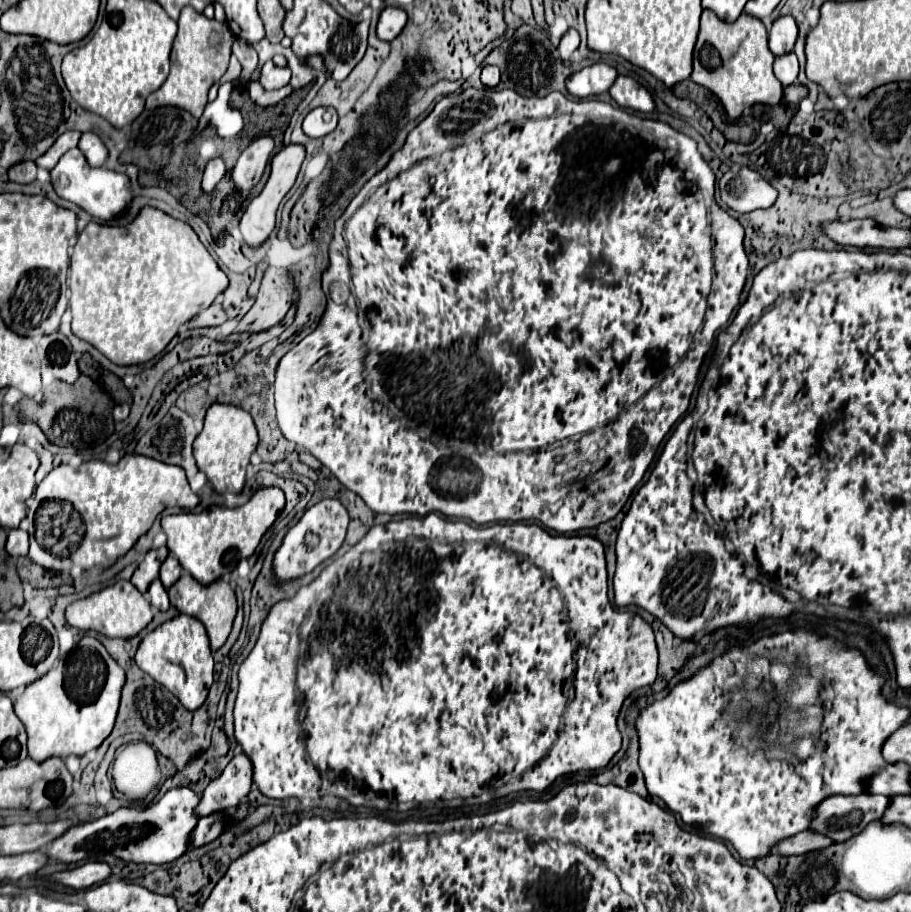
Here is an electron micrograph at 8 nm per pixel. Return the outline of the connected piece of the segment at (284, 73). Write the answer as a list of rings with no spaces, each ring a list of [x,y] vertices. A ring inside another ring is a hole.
[[[269,60],[259,73],[257,83],[261,83],[265,89],[281,89],[283,85],[287,85],[291,79],[291,71],[289,67],[275,67],[273,61]]]

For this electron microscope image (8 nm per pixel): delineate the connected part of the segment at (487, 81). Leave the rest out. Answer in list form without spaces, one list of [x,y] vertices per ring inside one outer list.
[[[485,65],[483,67],[483,71],[481,71],[481,81],[483,81],[483,85],[485,87],[497,87],[497,83],[499,83],[499,69],[497,67],[493,67],[493,65]]]

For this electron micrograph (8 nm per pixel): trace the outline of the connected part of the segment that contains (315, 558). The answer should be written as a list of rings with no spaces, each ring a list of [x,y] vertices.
[[[323,499],[317,505],[309,507],[299,519],[299,523],[287,531],[281,547],[275,553],[275,561],[273,561],[275,579],[287,581],[287,579],[305,575],[307,571],[313,571],[319,563],[329,559],[331,555],[335,555],[335,551],[343,545],[347,523],[349,523],[347,509],[337,499]]]

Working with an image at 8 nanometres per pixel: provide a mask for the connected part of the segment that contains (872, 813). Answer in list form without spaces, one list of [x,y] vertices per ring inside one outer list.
[[[831,795],[817,805],[817,815],[809,829],[841,843],[859,835],[865,825],[879,819],[887,807],[889,797],[883,795]]]

